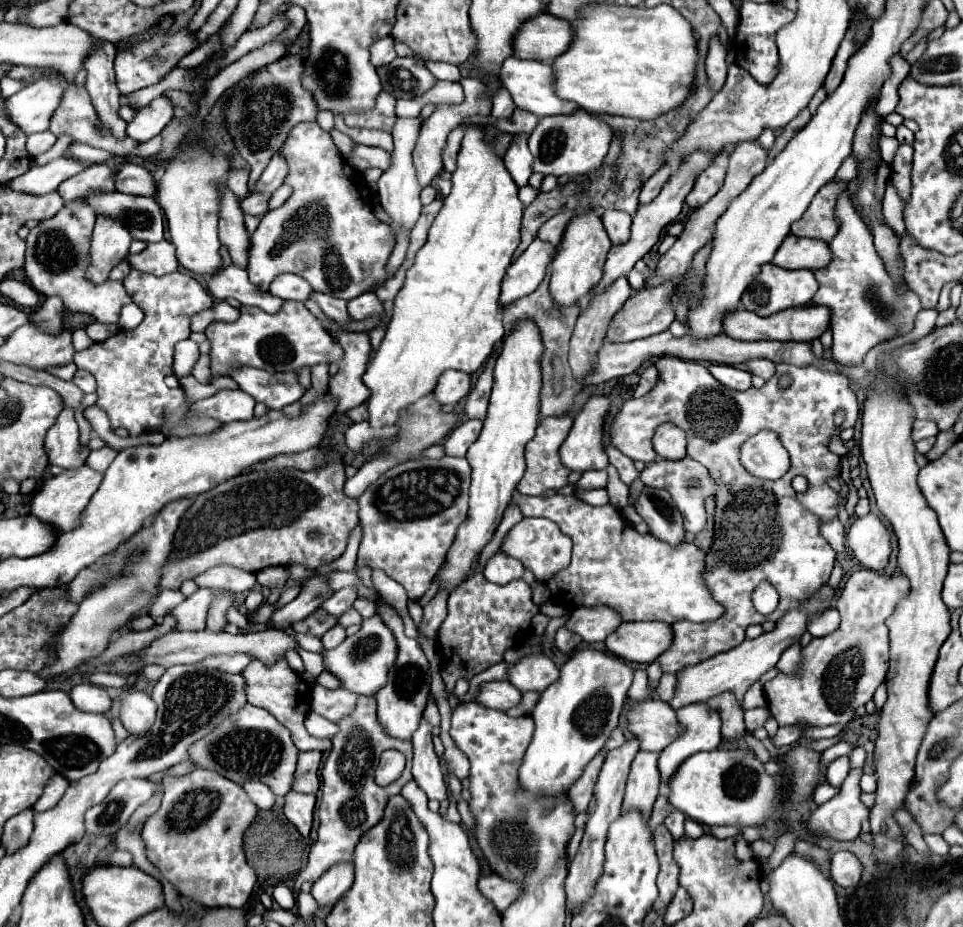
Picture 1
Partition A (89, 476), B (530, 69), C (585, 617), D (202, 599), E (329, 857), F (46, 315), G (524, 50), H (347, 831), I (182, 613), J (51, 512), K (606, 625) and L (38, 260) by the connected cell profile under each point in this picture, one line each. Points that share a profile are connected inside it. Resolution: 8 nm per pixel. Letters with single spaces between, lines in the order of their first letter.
A J
B
C K
D I
E H
F
G
L

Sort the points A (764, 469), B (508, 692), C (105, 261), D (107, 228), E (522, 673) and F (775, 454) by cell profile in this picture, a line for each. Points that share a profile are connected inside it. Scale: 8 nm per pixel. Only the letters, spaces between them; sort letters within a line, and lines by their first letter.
A F
B
C D
E

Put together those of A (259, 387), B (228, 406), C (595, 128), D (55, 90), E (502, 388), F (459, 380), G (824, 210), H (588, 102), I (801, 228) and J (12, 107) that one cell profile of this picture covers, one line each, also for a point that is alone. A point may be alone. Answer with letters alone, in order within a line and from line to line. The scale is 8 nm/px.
A
B
C
D J
E
F
G I
H

